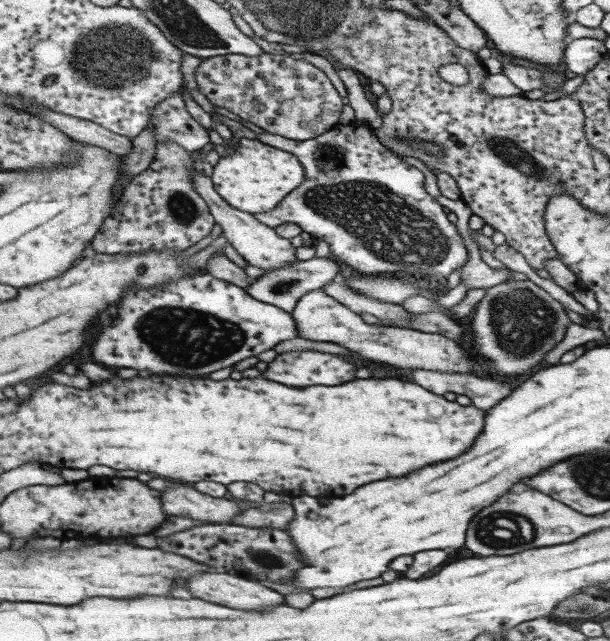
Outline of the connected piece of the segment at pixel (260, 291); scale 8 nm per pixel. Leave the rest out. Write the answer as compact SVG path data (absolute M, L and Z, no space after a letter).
M313 257L310 260L296 261L292 265L267 270L260 277L256 277L255 282L248 285L245 291L256 300L264 301L266 304L273 304L278 308L282 308L284 312L291 313L304 294L308 294L312 290L318 290L318 288L330 283L339 272L340 265L331 260L330 257Z

